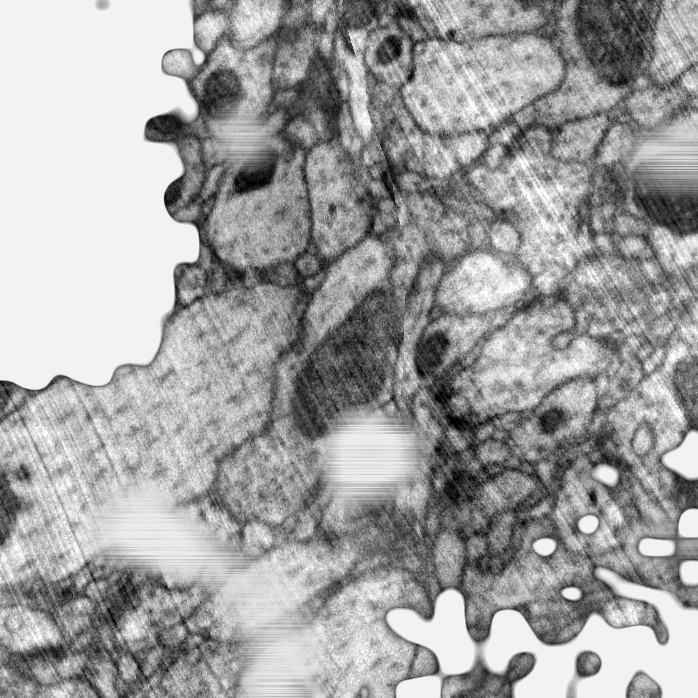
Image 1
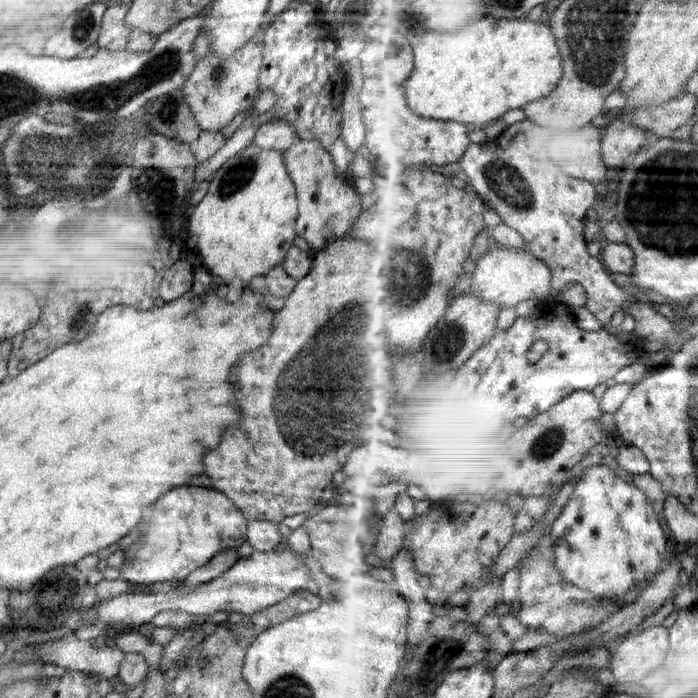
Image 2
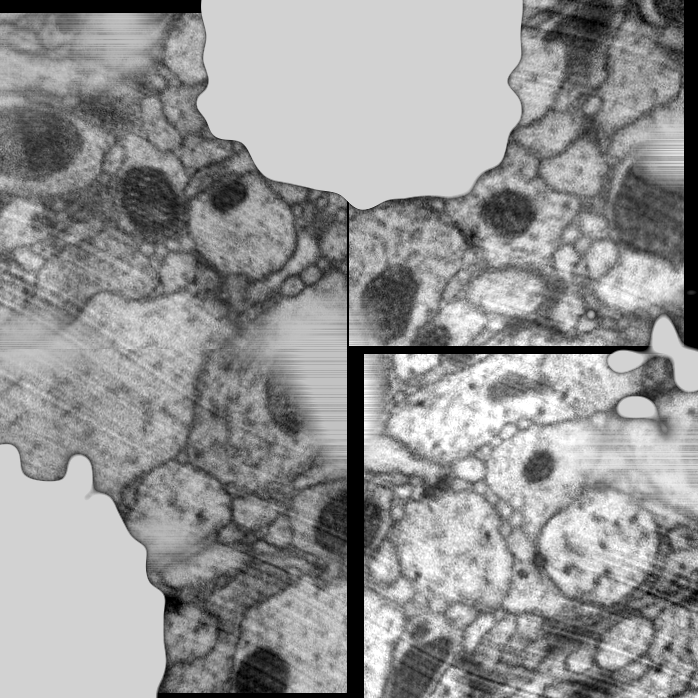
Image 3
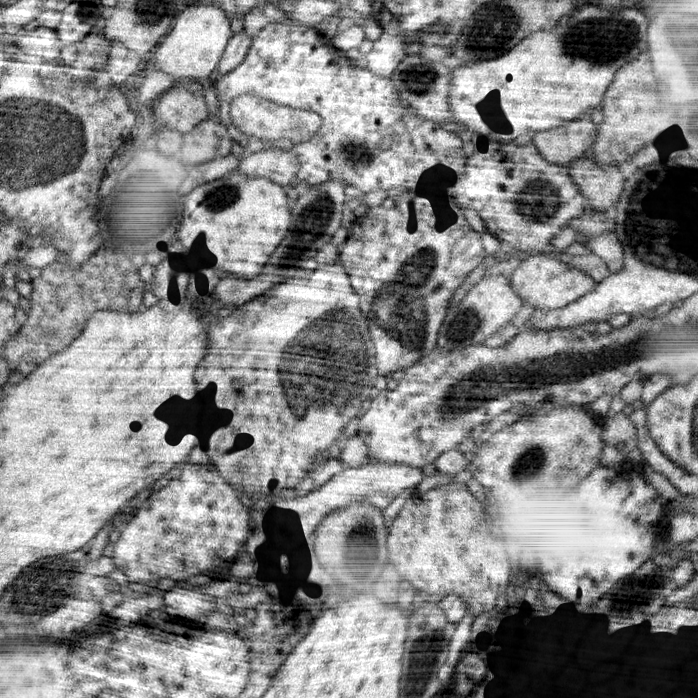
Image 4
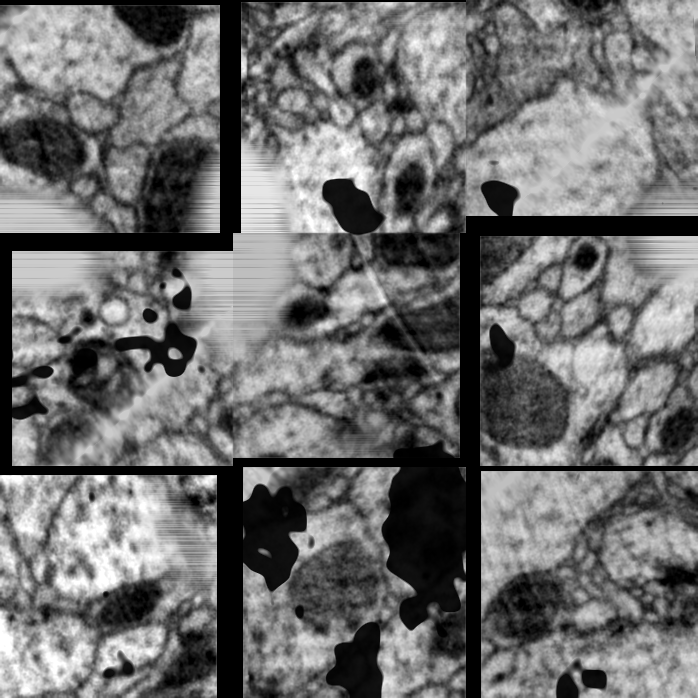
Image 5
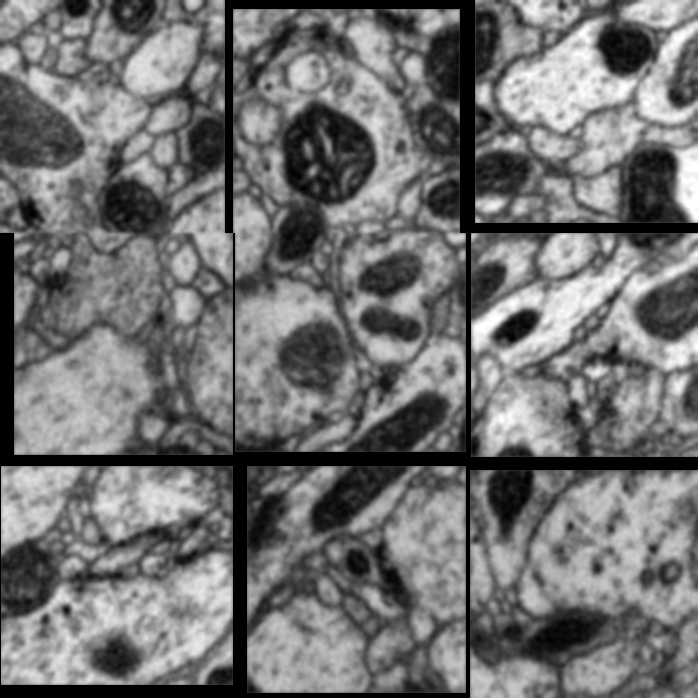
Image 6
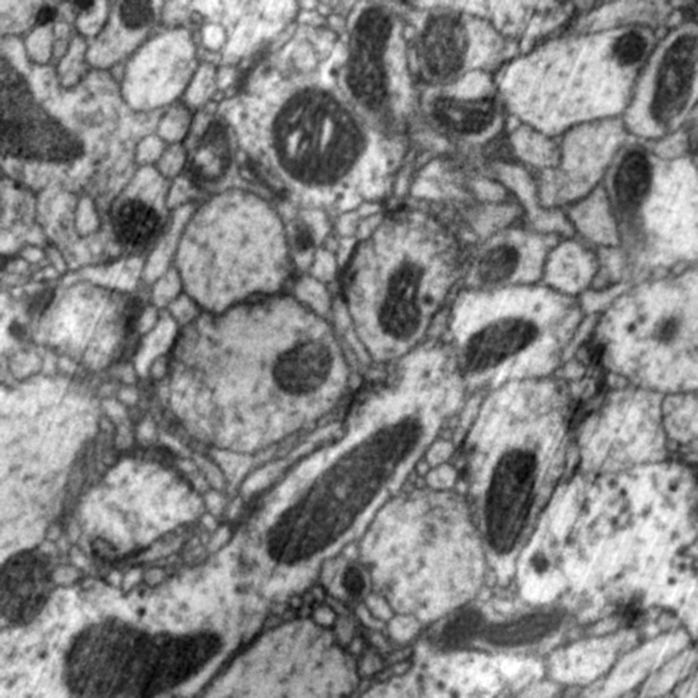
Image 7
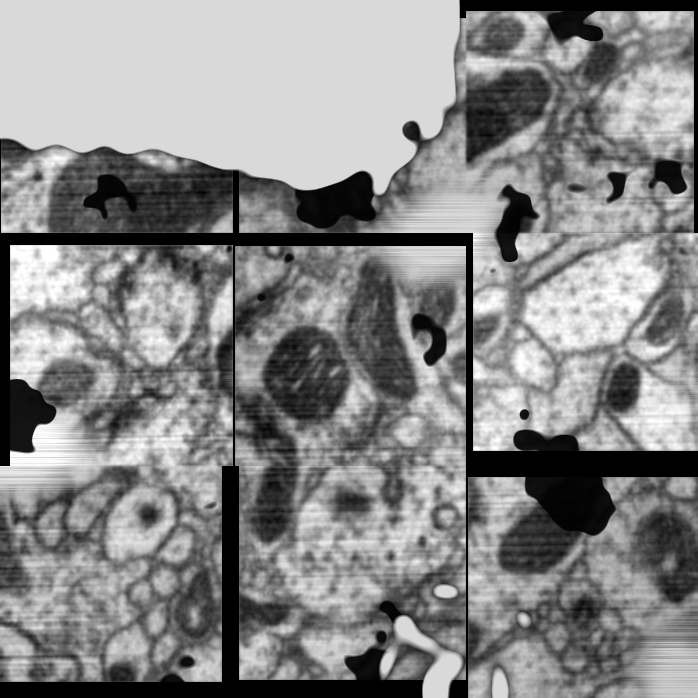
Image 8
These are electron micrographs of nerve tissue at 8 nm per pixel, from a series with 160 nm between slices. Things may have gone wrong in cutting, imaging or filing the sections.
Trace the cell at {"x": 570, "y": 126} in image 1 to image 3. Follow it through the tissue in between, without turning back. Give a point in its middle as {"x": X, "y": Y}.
{"x": 580, "y": 168}

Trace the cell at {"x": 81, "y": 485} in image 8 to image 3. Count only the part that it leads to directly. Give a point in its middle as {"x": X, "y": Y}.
{"x": 63, "y": 26}

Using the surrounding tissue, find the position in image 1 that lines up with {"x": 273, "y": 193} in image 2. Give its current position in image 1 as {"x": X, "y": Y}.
{"x": 282, "y": 199}

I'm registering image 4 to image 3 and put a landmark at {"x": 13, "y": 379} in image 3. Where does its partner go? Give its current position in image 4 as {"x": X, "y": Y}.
{"x": 30, "y": 413}

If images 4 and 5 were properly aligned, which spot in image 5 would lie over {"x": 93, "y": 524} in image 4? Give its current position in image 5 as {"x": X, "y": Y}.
{"x": 578, "y": 545}

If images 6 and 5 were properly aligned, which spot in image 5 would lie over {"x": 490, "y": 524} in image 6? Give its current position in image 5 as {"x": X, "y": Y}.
{"x": 7, "y": 497}

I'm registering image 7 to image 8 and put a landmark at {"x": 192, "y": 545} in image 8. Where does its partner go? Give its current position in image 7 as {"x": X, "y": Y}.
{"x": 204, "y": 96}

